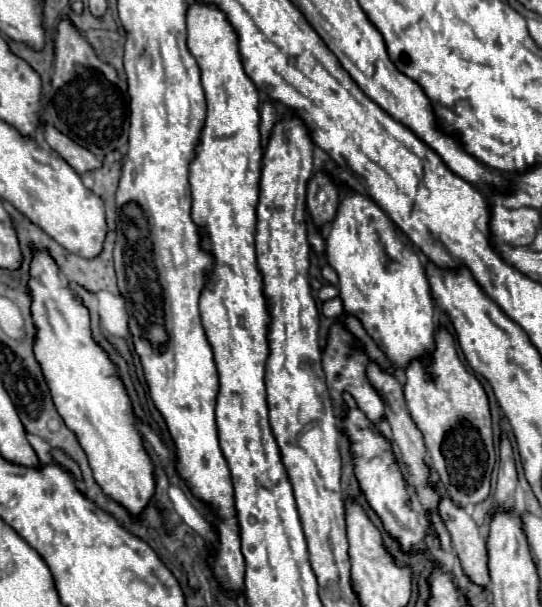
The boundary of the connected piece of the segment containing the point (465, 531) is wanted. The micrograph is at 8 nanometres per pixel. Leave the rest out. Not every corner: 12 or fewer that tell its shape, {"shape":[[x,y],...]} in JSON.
{"shape":[[449,497],[439,513],[465,575],[489,589],[487,533]]}

